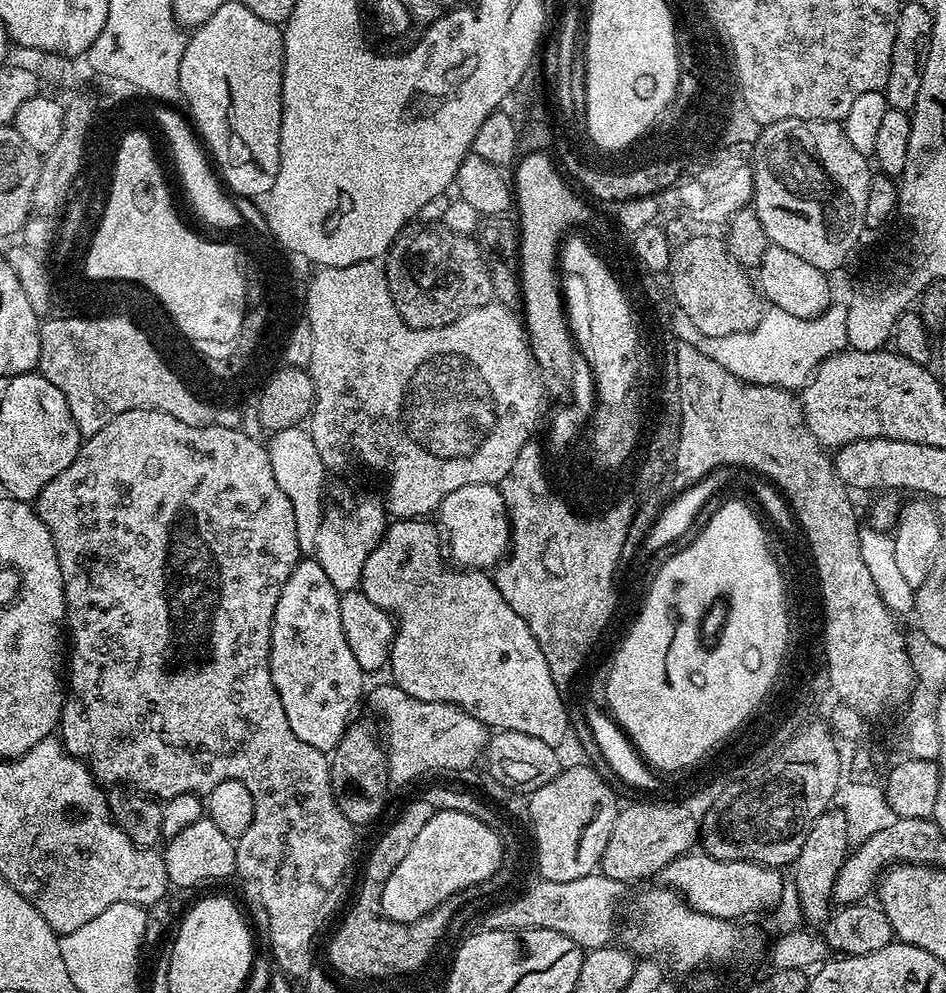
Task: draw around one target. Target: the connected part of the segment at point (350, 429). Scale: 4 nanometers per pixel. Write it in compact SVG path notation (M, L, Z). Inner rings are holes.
M367 260L350 266L320 268L317 273L308 284L308 297L302 300L302 304L305 309L308 307L306 323L309 326L311 351L307 371L312 374L316 395L310 417L310 431L318 458L322 458L325 469L329 473L348 472L351 468L369 468L372 472L381 472L388 479L382 503L387 515L398 520L431 517L439 509L442 498L462 486L499 485L500 480L510 474L510 466L514 466L514 458L518 458L522 446L526 446L526 442L537 435L540 415L546 412L544 379L532 348L528 345L528 333L521 317L505 304L493 302L470 310L441 328L411 328L398 314L394 298L390 298L390 286L379 263Z

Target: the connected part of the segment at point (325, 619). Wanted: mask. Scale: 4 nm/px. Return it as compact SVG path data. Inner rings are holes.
M302 558L294 566L290 578L286 578L282 594L278 594L270 638L272 681L278 690L278 698L282 698L286 722L290 722L290 730L294 730L294 734L298 734L298 738L302 738L306 746L314 746L325 754L333 753L338 746L344 732L350 727L356 703L359 700L361 703L366 692L366 673L358 666L358 658L354 650L350 650L350 642L346 642L346 634L342 630L340 597L341 593L336 591L334 582L326 578L326 570L322 570L318 561L314 558Z

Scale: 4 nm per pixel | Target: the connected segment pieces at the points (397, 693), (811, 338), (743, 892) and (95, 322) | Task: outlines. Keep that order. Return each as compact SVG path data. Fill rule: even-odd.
M391 682L369 691L366 704L380 715L384 723L383 751L388 757L388 778L393 785L408 784L427 772L464 772L476 759L485 755L490 729L478 718L464 712L456 704L422 702L410 698Z
M833 302L825 312L814 318L794 318L794 314L786 314L786 310L768 306L761 311L760 321L754 330L725 336L704 336L690 326L684 314L675 313L675 326L680 336L692 341L702 354L714 358L718 366L726 366L726 370L739 380L748 384L800 390L811 380L821 362L848 348L847 317L847 307Z
M693 850L667 864L662 879L694 910L714 918L735 921L736 916L764 912L783 898L784 880L780 874L780 868L769 868L767 864L756 864L752 860L719 860L703 850Z
M98 314L71 315L53 315L41 323L38 371L46 378L46 382L54 382L54 386L62 390L62 398L66 398L66 406L70 406L70 414L81 437L98 434L98 430L102 430L106 422L118 418L118 414L126 414L126 410L139 408L162 410L166 414L174 414L178 422L186 422L199 428L213 423L214 409L211 405L198 402L198 398L187 388L175 367L164 368L164 364L156 360L156 352L152 352L152 348L144 344L144 336L140 336L140 332L132 328L132 324L124 324L124 320L101 320Z

